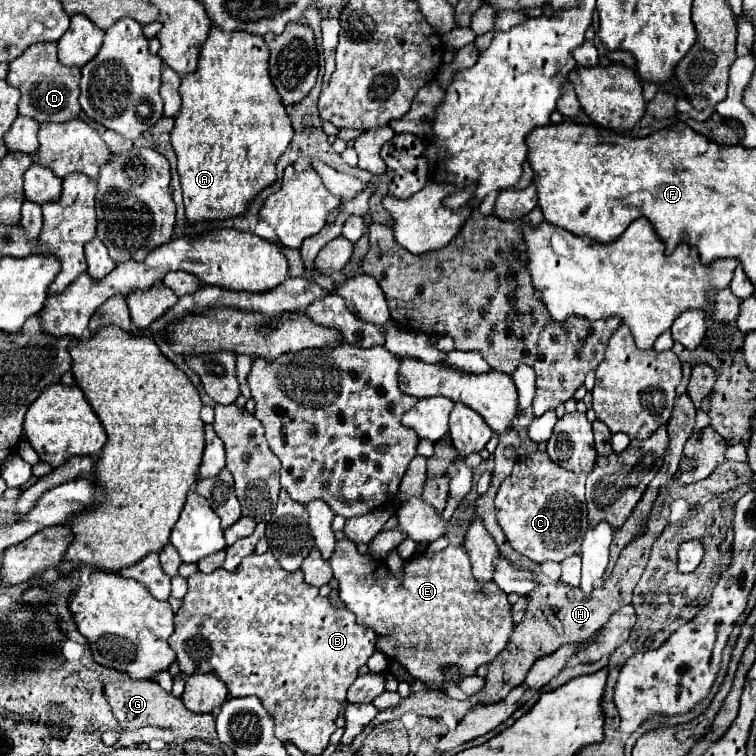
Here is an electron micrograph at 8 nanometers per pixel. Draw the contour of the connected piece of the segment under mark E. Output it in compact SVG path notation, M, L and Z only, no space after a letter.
M341 539L335 543L335 551L329 559L333 577L339 583L339 597L347 605L349 611L357 615L359 625L371 627L379 637L377 649L391 659L397 659L415 679L423 681L427 687L445 689L443 687L443 665L457 665L461 675L475 675L477 667L495 659L507 645L509 635L515 627L511 617L511 605L507 605L507 595L493 583L477 583L471 573L471 563L463 547L447 547L435 555L415 555L405 561L397 555L397 549L387 557L387 565L375 561L373 557L361 555L349 539Z

